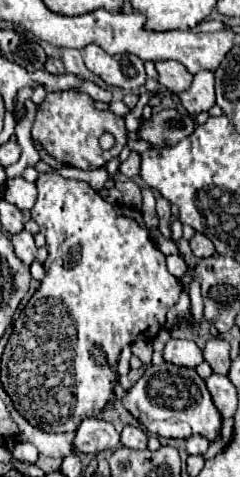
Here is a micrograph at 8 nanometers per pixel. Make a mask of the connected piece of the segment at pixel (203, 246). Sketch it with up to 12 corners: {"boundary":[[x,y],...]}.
{"boundary":[[196,233],[190,239],[192,253],[196,257],[212,257],[212,241]]}

